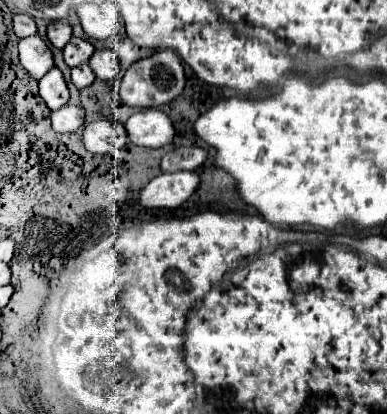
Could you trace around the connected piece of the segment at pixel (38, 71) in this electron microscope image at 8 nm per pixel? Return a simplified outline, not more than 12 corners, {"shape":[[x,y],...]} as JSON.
{"shape":[[38,34],[18,42],[20,62],[36,80],[54,66]]}

